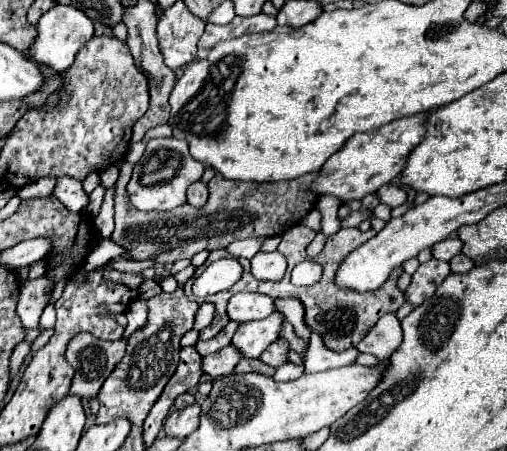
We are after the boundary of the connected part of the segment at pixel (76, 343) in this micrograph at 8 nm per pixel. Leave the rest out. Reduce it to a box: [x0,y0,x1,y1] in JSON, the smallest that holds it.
[65,332,129,402]

